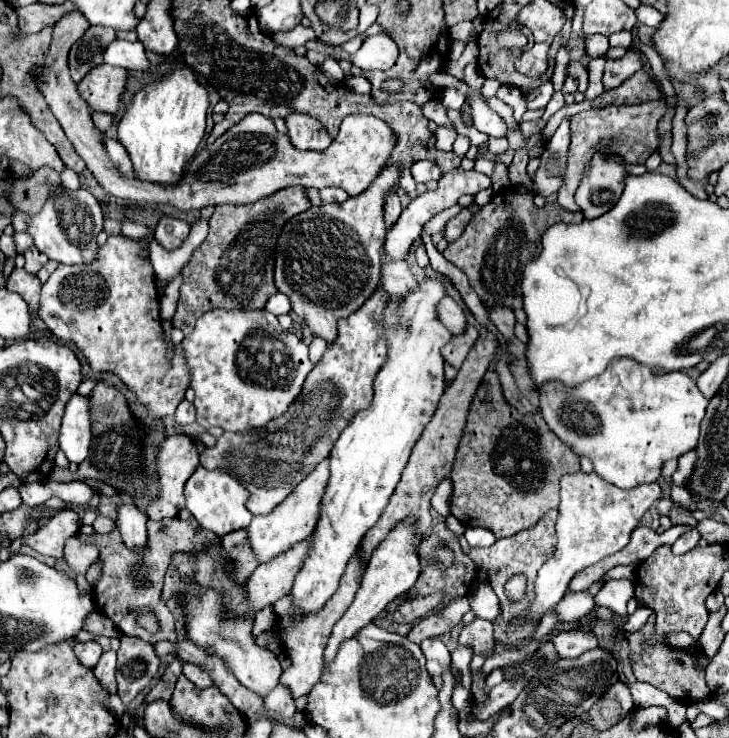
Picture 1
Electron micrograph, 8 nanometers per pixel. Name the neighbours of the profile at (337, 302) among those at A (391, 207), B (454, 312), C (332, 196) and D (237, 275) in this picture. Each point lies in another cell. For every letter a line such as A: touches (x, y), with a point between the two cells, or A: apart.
A: touches (384, 210)
B: apart
C: touches (337, 202)
D: touches (277, 242)

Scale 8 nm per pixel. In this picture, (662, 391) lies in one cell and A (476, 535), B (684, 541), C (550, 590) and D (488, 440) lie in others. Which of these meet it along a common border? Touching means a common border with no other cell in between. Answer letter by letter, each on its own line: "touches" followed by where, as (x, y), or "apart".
A: apart
B: apart
C: touches (619, 486)
D: touches (557, 436)

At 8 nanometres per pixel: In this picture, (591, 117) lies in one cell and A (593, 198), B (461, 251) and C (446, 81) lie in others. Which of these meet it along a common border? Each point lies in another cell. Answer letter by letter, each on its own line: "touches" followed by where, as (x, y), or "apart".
A: touches (582, 179)
B: touches (566, 209)
C: apart

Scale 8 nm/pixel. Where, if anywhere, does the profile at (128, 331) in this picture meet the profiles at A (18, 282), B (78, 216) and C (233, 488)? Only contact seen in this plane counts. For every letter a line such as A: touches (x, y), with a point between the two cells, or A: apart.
A: touches (39, 299)
B: touches (80, 263)
C: apart

